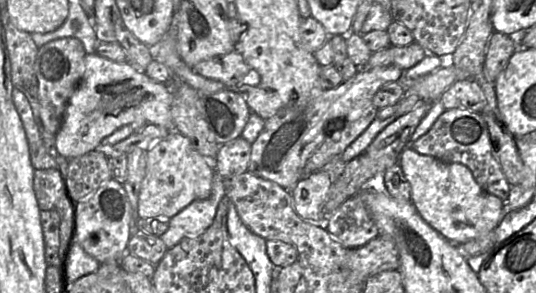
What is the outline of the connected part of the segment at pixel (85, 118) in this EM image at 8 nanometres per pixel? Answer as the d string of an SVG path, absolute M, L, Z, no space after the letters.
M96 53L86 54L83 77L67 104L61 127L56 134L56 149L67 159L95 150L101 141L137 120L159 127L172 127L173 91L149 78L127 62L118 63Z

